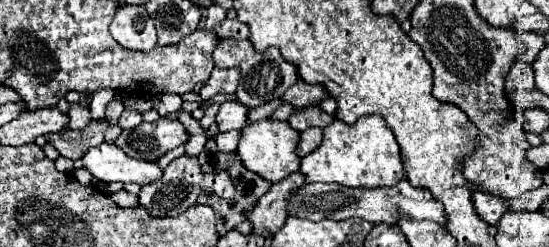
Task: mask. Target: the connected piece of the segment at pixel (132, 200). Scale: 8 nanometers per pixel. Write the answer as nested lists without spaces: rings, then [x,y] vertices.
[[[119,190],[115,194],[111,194],[113,202],[121,208],[129,208],[129,206],[139,206],[139,196],[137,194],[131,194],[127,190]]]

